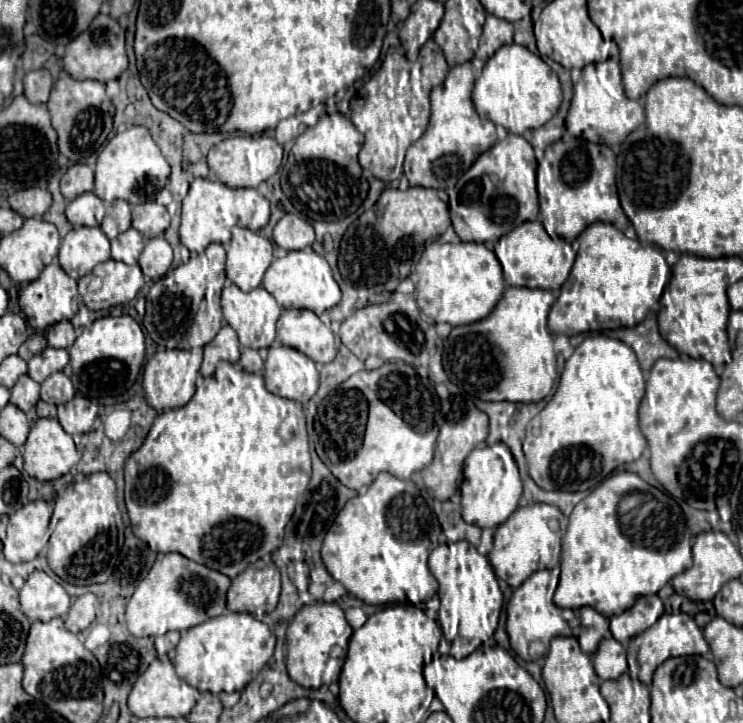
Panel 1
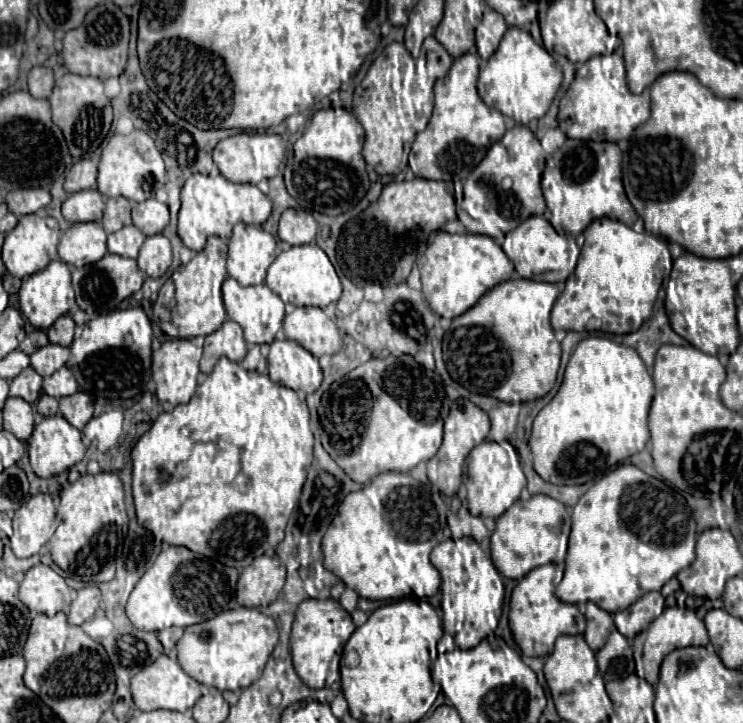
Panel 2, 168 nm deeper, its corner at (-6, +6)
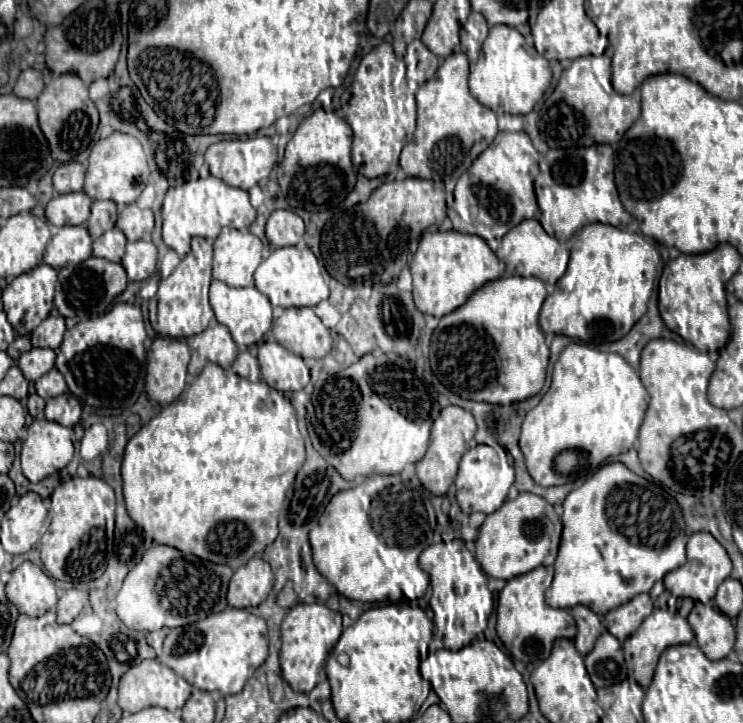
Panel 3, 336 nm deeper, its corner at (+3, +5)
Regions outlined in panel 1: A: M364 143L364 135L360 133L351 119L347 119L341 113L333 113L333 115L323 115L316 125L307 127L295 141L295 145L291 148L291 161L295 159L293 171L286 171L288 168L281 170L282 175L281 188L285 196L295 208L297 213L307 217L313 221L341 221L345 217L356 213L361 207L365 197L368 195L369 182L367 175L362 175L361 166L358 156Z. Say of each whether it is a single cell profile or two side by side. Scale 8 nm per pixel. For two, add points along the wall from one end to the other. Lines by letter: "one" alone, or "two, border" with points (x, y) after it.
A: one

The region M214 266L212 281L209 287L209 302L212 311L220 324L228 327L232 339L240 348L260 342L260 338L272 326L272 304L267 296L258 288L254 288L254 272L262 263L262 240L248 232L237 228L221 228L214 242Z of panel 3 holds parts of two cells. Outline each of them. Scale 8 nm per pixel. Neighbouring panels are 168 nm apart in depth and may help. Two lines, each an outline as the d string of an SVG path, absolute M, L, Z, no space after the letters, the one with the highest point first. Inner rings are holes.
M221 228L214 242L214 280L234 288L252 286L254 272L262 263L262 240L237 228Z
M214 266L209 287L209 302L216 317L214 320L228 327L232 339L240 348L246 348L250 344L260 342L260 338L272 326L272 304L267 296L262 294L258 288L254 288L254 286L234 288L224 284L224 282L214 280Z

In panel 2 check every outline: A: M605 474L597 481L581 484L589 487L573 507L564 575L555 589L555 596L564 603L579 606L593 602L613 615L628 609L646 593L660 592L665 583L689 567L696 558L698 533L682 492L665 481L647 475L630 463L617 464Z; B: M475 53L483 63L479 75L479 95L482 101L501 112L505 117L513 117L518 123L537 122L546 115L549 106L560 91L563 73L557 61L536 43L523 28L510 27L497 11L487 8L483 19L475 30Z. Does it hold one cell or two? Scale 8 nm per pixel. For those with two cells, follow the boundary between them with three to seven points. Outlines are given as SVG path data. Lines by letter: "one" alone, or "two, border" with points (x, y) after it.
A: one
B: two, border (507, 27), (496, 49), (484, 64)

